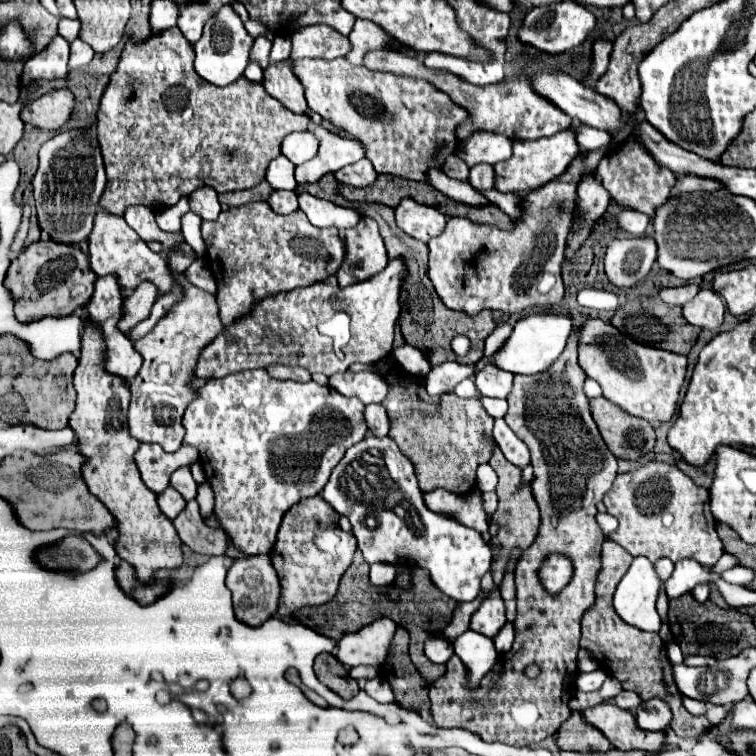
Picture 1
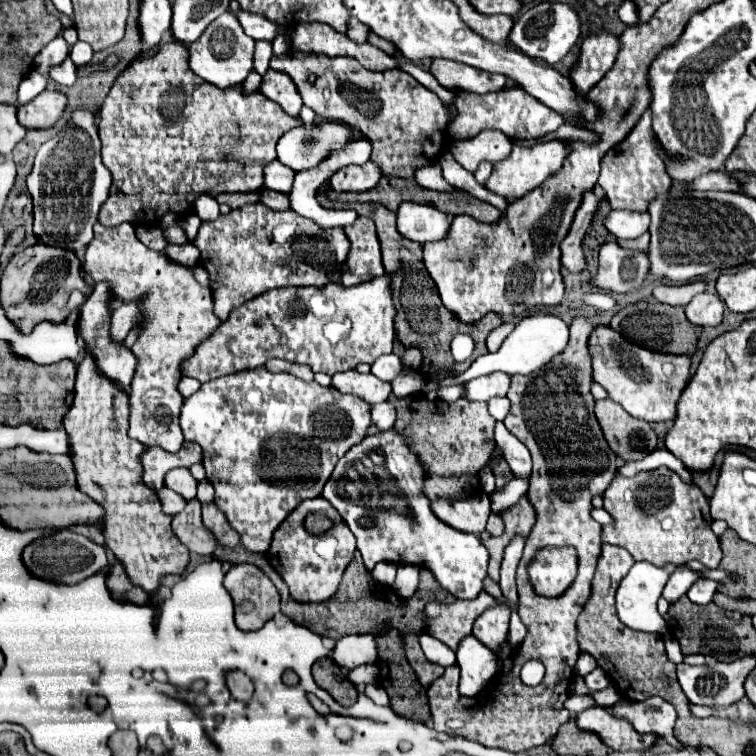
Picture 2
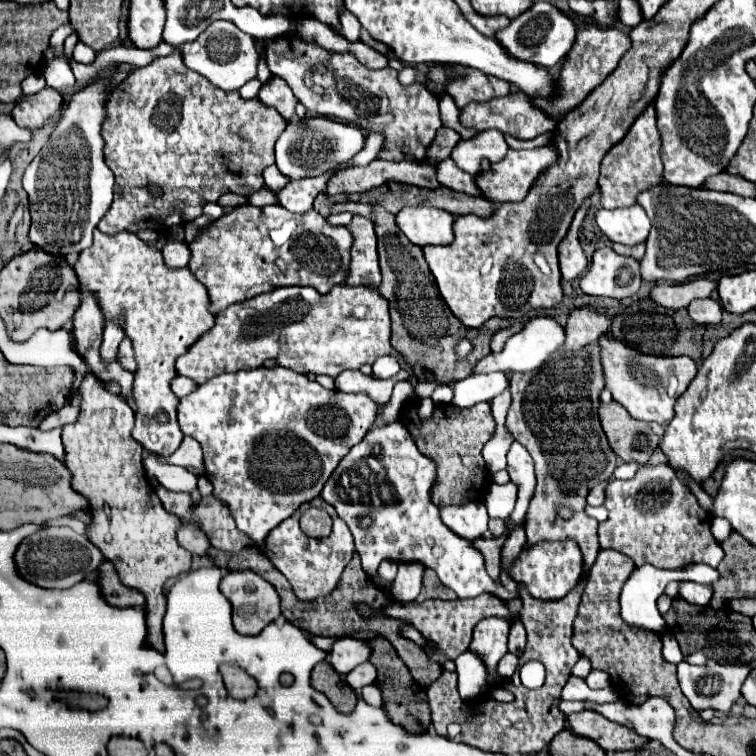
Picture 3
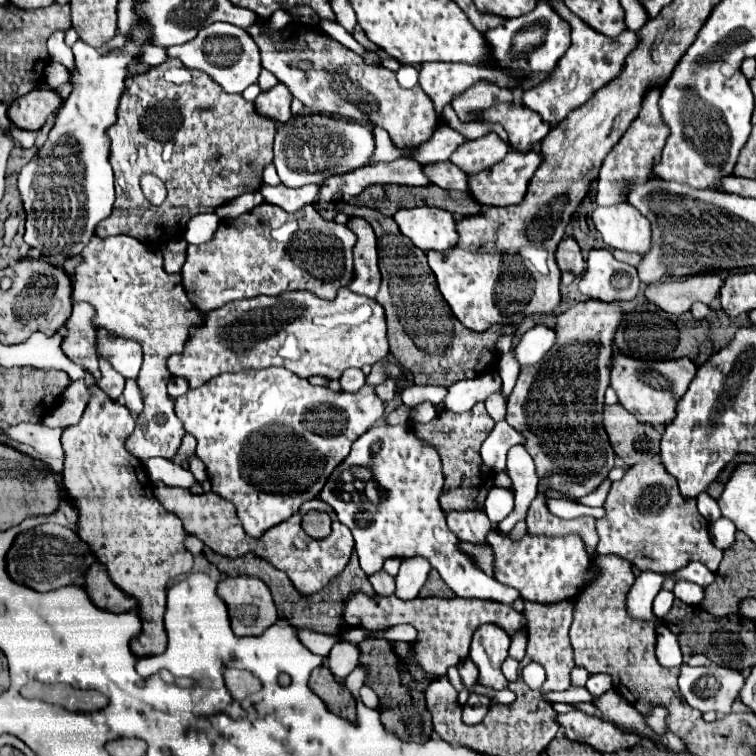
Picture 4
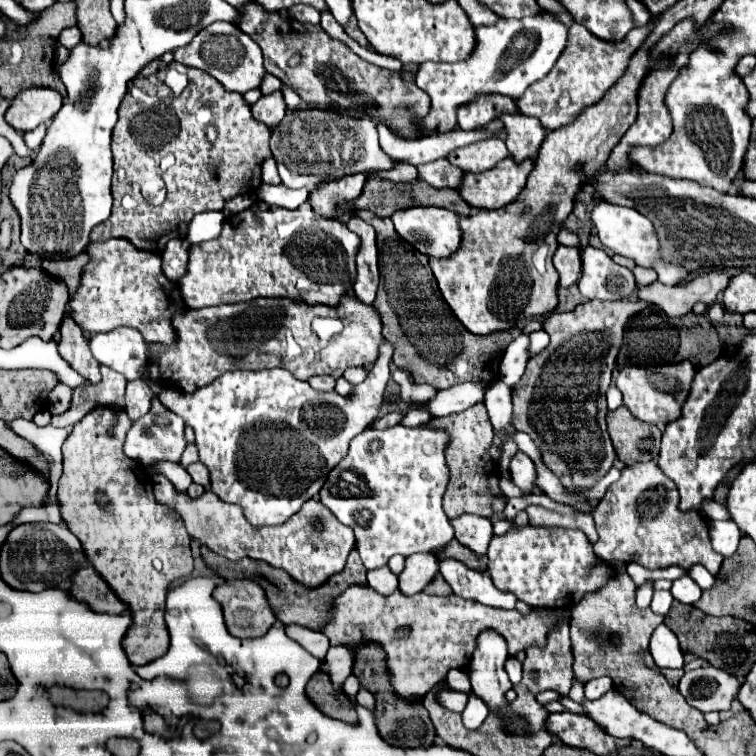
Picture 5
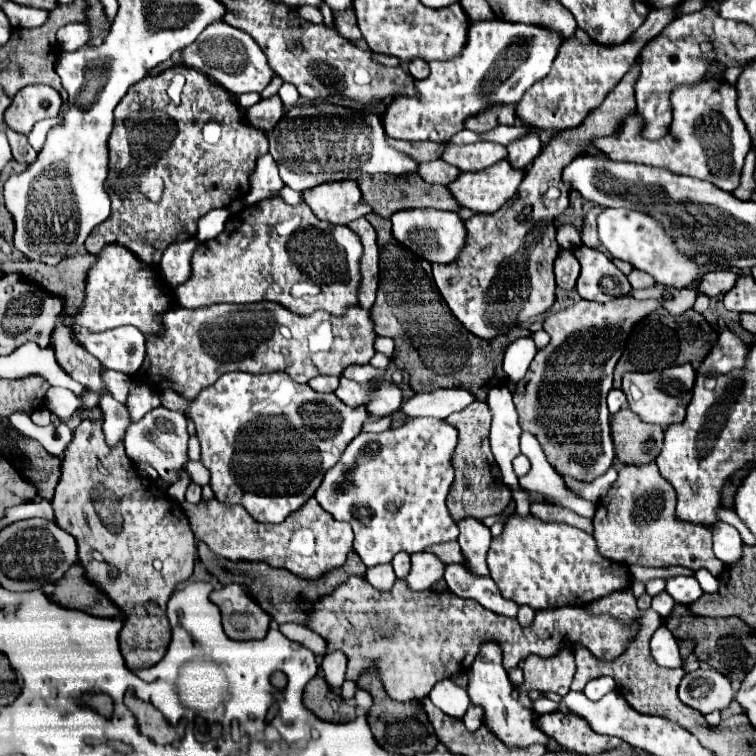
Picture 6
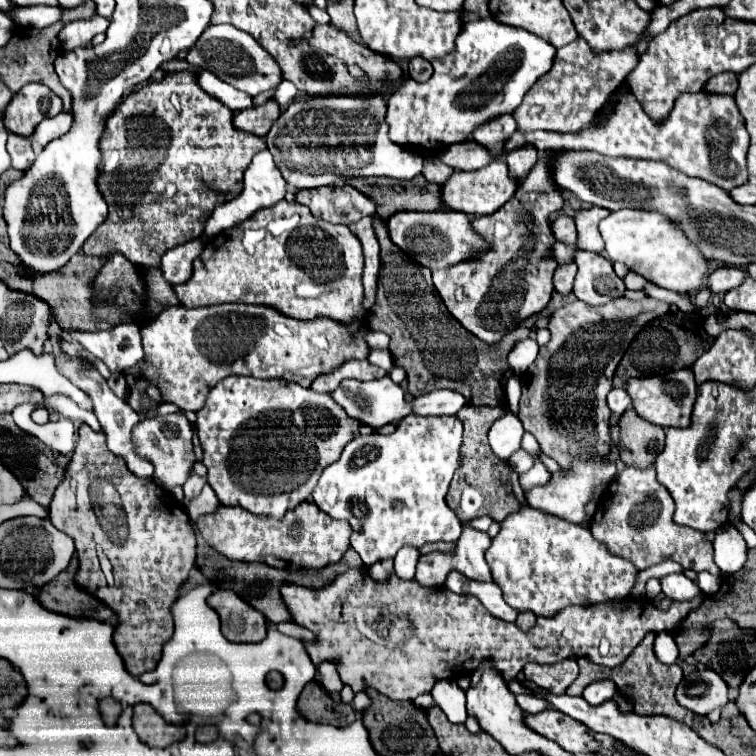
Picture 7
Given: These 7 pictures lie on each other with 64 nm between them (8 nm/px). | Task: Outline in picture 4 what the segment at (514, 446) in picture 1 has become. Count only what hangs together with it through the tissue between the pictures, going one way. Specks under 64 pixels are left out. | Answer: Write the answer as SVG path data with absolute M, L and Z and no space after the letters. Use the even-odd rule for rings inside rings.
M520 444L512 446L510 452L508 452L508 468L506 468L506 472L512 478L512 486L514 486L514 494L516 494L516 506L498 524L500 534L508 534L516 526L516 522L526 518L528 506L536 498L536 486L538 486L534 460L526 452L526 448L520 446Z

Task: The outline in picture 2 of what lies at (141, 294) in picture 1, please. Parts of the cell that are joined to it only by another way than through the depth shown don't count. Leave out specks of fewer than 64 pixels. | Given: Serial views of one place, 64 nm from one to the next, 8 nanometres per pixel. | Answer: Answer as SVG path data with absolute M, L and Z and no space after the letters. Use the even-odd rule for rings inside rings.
M130 302L130 304L116 304L114 312L112 312L112 328L110 334L116 342L122 342L126 338L126 334L130 332L130 328L134 324L138 324L142 316L142 308L138 302Z

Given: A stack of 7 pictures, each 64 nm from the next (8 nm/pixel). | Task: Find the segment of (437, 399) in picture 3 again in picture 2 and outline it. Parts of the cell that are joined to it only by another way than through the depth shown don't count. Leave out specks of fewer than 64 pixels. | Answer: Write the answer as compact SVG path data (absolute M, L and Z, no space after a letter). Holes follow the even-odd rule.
M463 384L454 386L444 386L440 392L438 392L438 398L442 398L442 400L448 400L448 402L454 402L454 400L458 400L464 394L465 387Z

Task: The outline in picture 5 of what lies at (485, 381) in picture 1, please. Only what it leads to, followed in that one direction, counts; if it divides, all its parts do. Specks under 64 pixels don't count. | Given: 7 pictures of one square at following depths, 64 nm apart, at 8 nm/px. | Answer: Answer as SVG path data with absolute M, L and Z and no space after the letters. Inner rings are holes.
M482 382L456 384L448 389L438 390L436 398L426 402L426 406L436 418L458 414L458 412L464 412L466 408L472 408L478 402L484 402L488 388L490 384L482 384Z

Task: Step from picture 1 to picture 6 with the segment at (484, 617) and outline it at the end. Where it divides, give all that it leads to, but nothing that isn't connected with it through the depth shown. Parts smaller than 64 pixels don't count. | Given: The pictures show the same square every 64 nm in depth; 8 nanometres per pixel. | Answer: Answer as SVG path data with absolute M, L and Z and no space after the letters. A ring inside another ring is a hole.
M496 640L482 644L478 656L474 658L474 664L470 666L468 674L468 696L472 704L478 704L484 708L484 724L510 748L524 748L530 744L548 744L550 750L560 750L552 738L548 738L544 732L534 728L534 714L518 704L518 700L512 700L514 684L508 680L506 670L502 668L502 648Z

